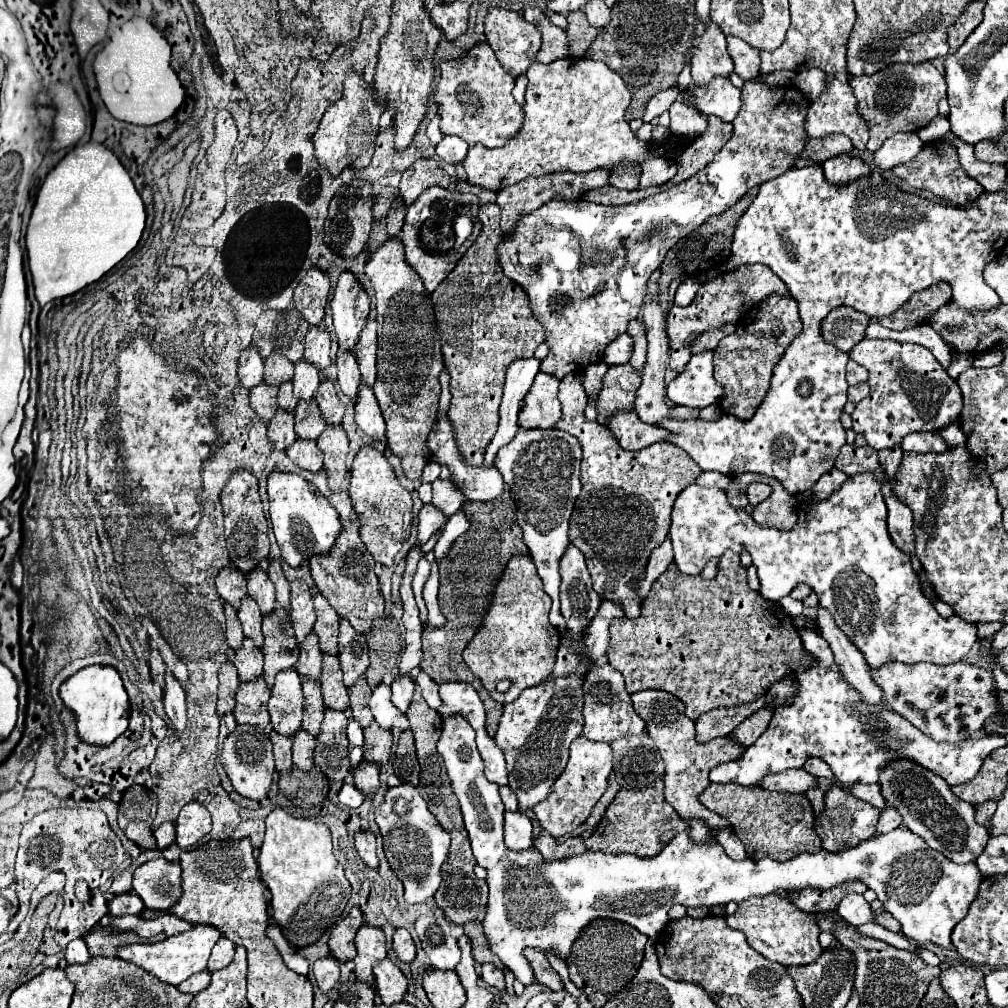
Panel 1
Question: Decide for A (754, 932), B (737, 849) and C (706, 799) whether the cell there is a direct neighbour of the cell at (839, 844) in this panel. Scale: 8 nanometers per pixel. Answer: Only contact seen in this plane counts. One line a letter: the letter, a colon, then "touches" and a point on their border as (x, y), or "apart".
A: apart
B: apart
C: touches (817, 833)

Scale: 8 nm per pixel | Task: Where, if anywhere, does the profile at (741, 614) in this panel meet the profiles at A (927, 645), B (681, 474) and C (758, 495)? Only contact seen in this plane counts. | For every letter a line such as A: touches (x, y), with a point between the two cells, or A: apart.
A: touches (683, 572)
B: touches (640, 612)
C: apart

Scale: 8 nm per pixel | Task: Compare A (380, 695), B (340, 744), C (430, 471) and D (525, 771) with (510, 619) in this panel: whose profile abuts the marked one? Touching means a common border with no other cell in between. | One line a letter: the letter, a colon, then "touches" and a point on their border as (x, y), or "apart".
A: apart
B: apart
C: apart
D: touches (526, 688)

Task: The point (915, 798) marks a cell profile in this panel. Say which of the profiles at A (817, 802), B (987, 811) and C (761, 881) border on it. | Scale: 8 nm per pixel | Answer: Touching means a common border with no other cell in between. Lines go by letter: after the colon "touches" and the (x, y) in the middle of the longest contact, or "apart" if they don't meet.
A: apart
B: touches (976, 820)
C: touches (934, 848)

